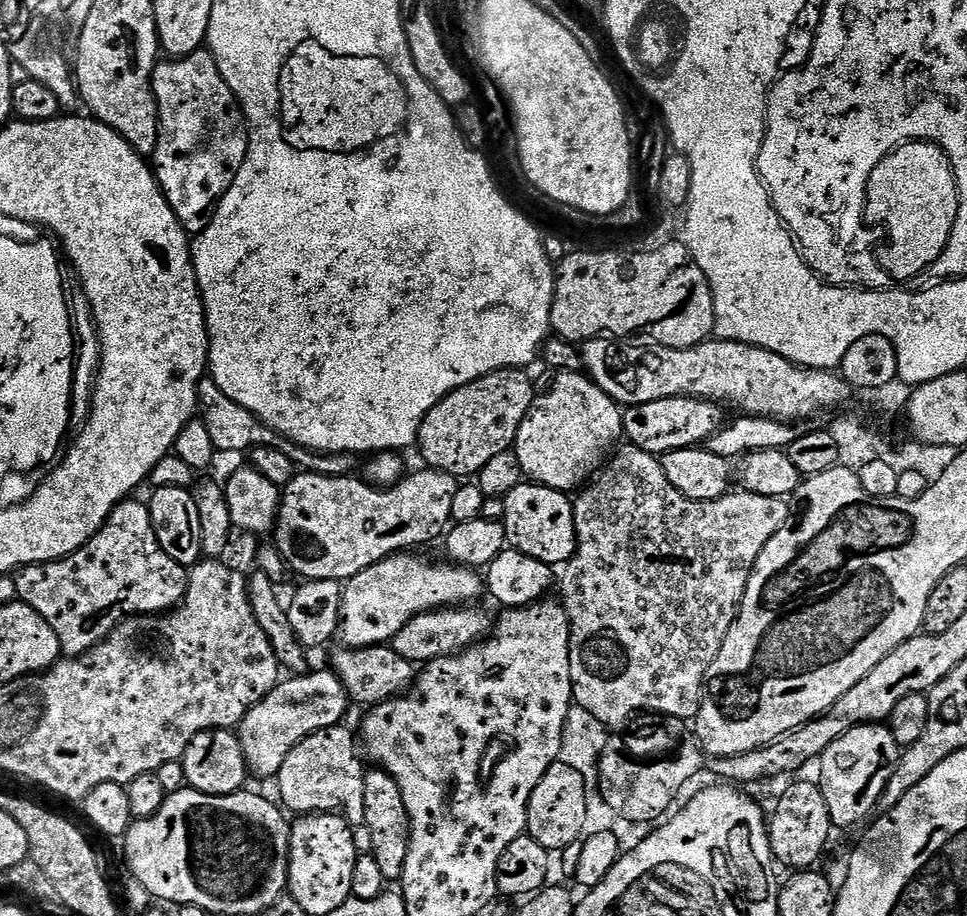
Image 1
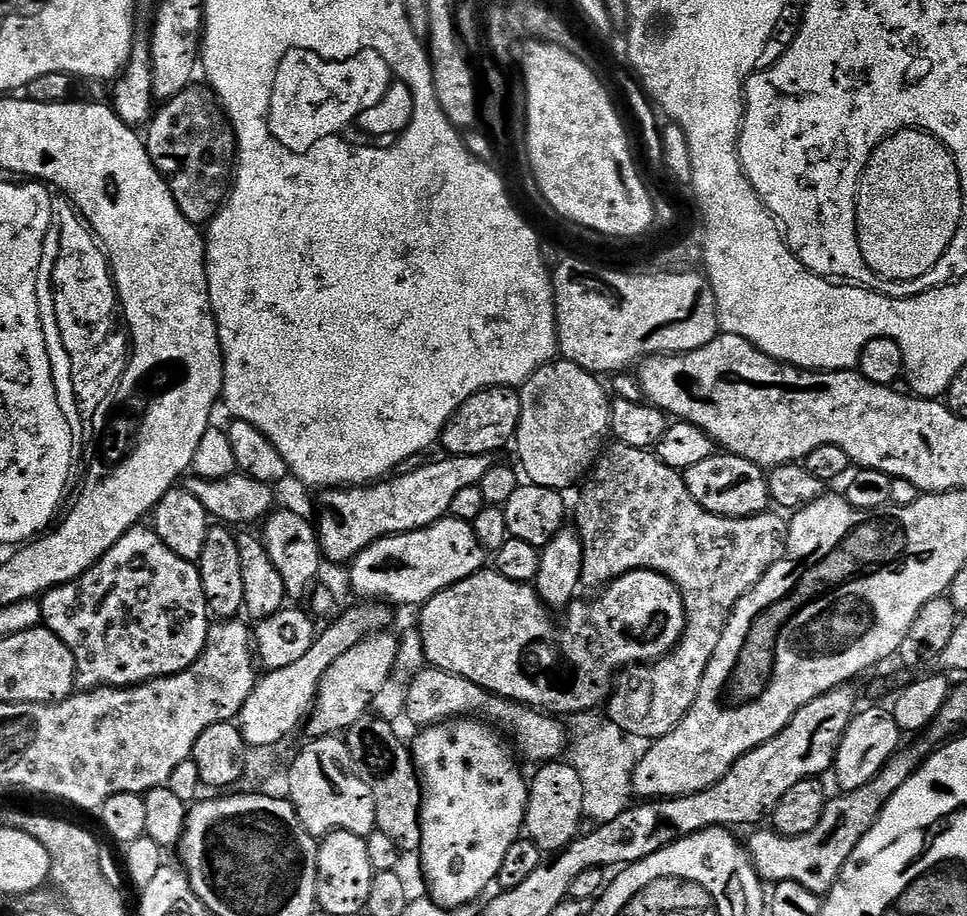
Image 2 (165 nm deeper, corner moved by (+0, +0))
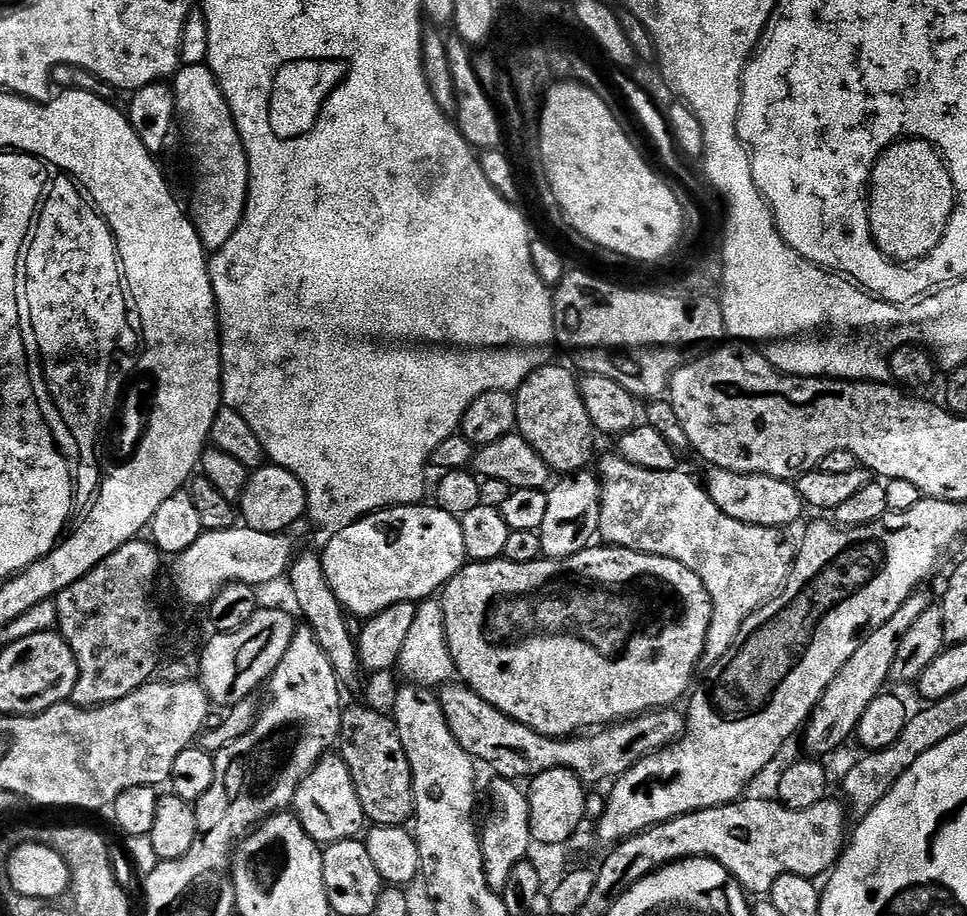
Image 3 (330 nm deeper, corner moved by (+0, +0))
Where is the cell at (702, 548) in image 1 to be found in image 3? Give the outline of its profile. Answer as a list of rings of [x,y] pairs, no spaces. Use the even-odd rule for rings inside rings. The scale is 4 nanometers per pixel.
[[[612,454],[598,467],[600,481],[600,530],[599,539],[605,545],[614,548],[629,548],[635,552],[645,552],[651,556],[674,558],[674,562],[682,562],[706,586],[712,603],[712,621],[706,636],[706,646],[700,659],[700,668],[712,670],[727,657],[728,651],[738,638],[738,630],[766,602],[770,602],[784,588],[792,564],[796,561],[797,545],[792,544],[789,534],[782,528],[763,528],[753,524],[743,524],[718,510],[708,496],[708,489],[692,476],[681,470],[659,472],[646,470],[642,466],[634,466],[626,462],[619,454]]]

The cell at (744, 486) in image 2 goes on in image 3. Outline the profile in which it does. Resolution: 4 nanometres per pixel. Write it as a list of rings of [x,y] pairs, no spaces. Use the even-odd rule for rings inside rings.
[[[709,467],[706,487],[708,496],[730,518],[743,524],[753,524],[763,528],[787,529],[803,512],[806,506],[798,494],[795,483],[770,478],[769,476],[751,476],[741,472],[731,472],[721,468]]]

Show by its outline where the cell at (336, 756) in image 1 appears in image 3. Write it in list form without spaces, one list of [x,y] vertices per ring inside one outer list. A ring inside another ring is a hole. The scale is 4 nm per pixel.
[[[325,755],[323,760],[312,767],[310,774],[306,774],[296,791],[294,815],[308,837],[321,846],[357,839],[365,831],[366,817],[358,798],[358,790],[354,786],[350,770],[339,755]]]

